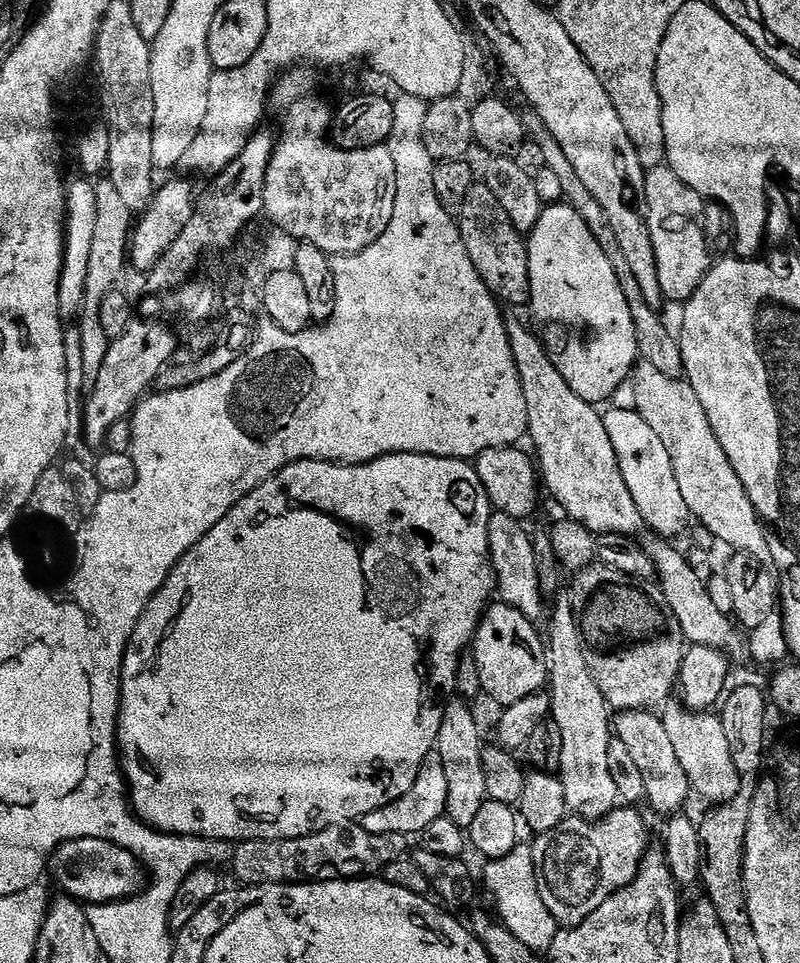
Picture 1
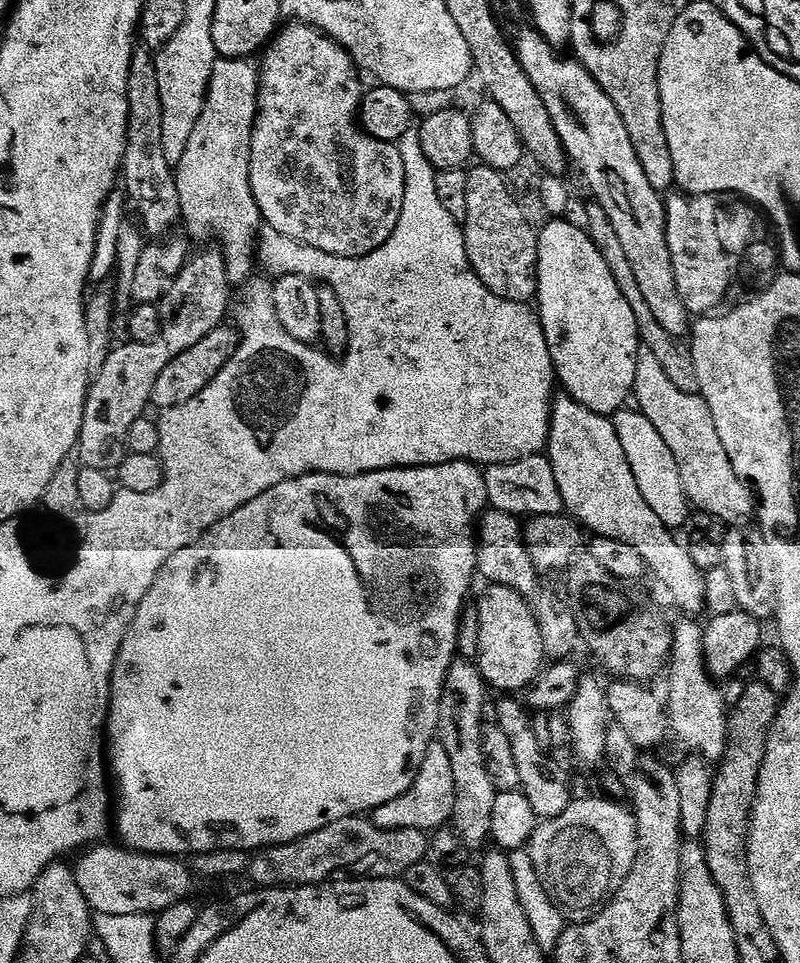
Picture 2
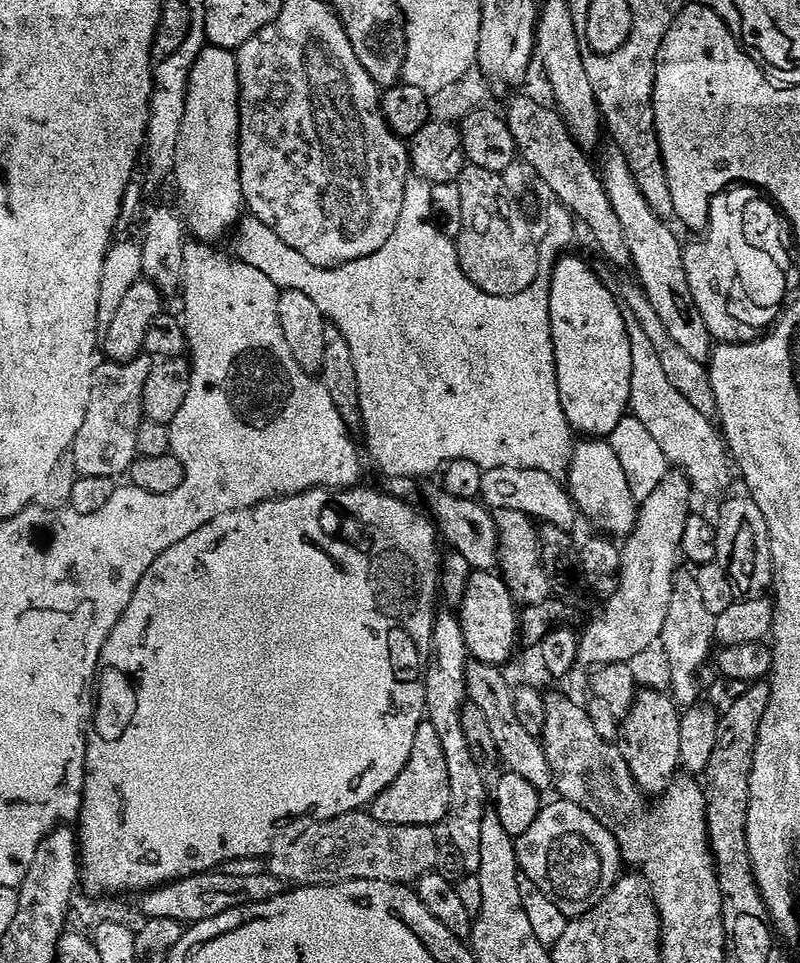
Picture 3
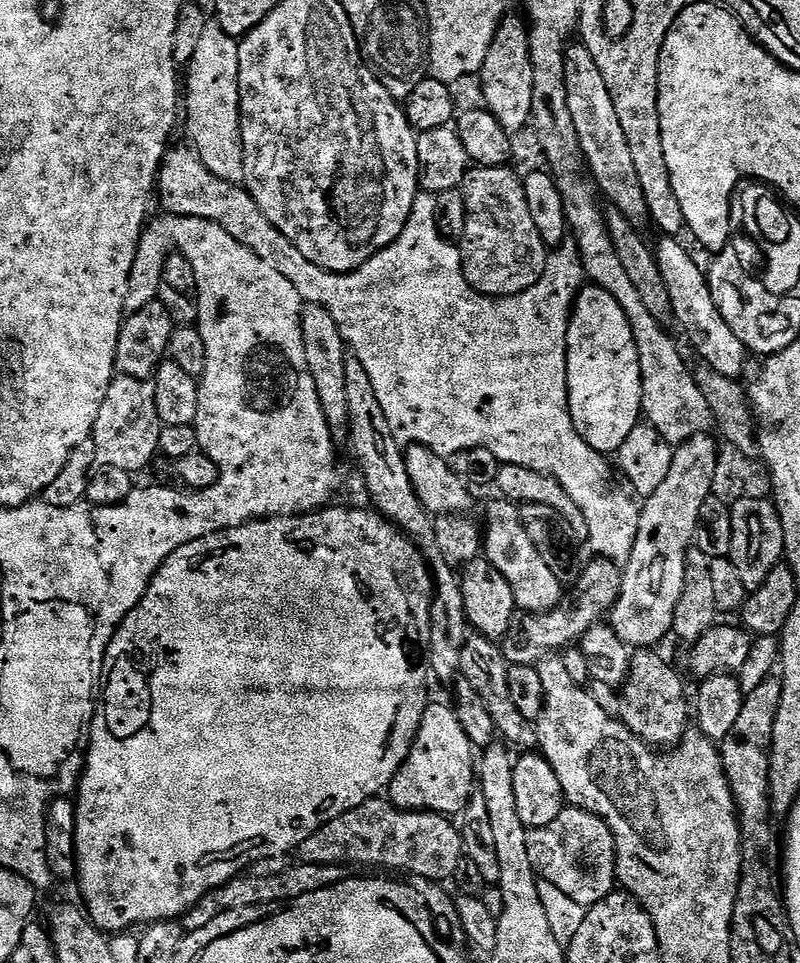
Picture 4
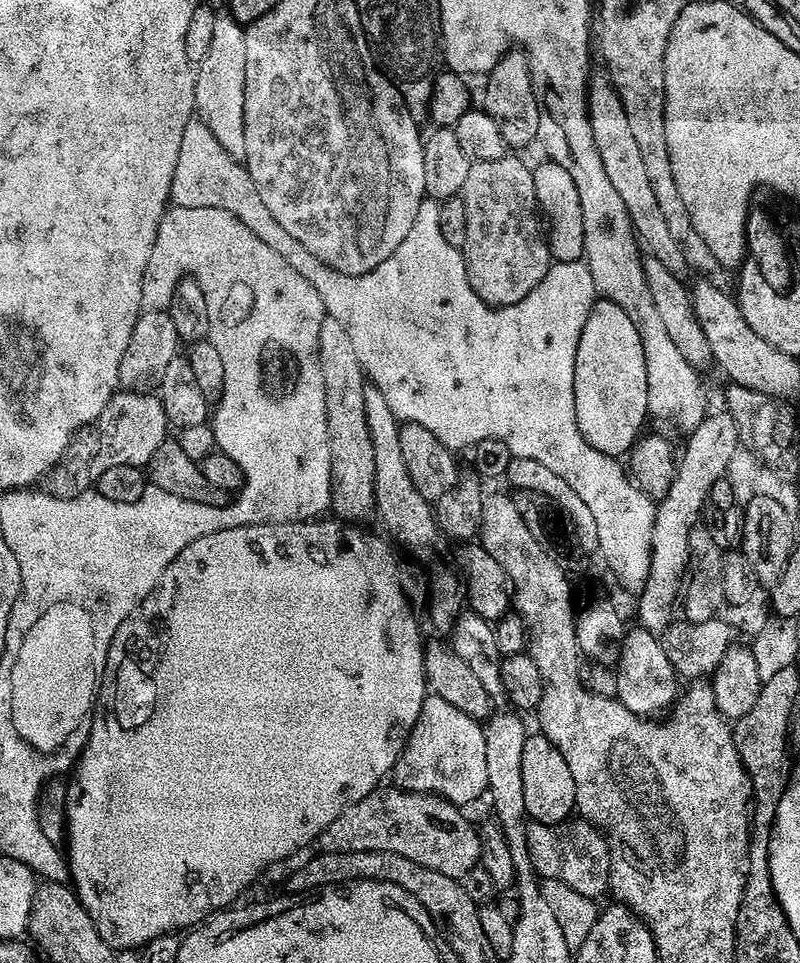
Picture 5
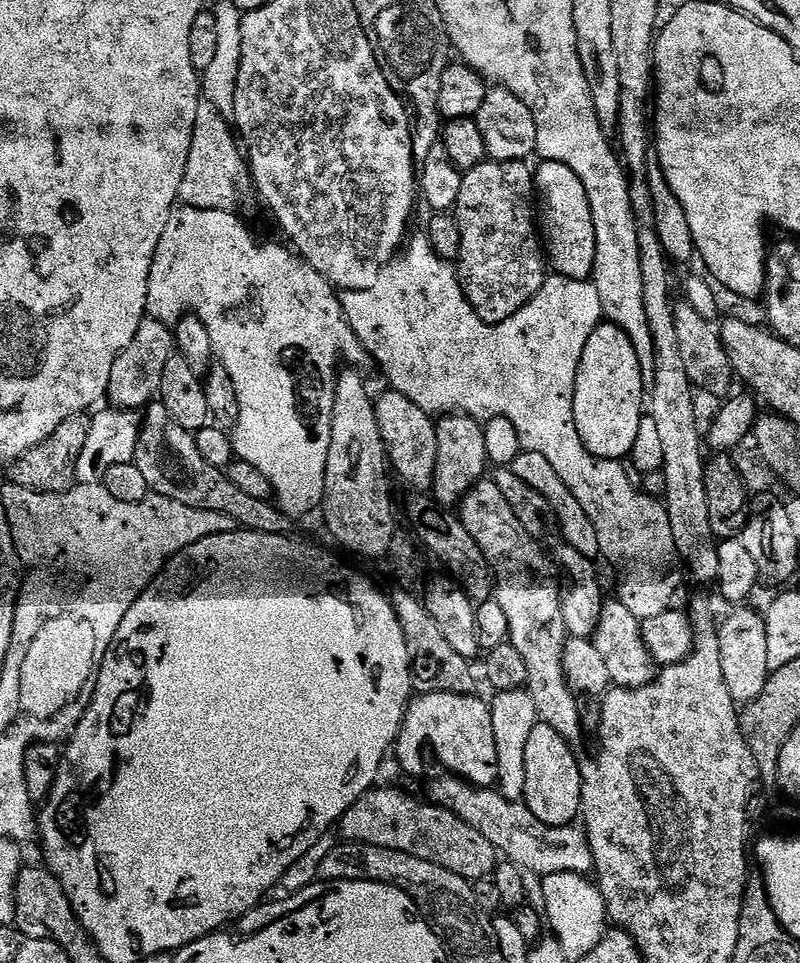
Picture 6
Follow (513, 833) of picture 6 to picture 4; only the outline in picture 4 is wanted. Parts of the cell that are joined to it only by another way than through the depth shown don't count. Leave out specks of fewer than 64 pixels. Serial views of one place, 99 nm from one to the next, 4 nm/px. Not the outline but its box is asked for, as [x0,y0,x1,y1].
[528,807,617,909]

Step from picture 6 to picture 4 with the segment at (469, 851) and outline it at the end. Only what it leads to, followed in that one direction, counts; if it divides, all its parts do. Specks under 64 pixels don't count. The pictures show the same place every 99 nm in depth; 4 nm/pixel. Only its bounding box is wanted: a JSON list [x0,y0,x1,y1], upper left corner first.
[298,798,466,882]

